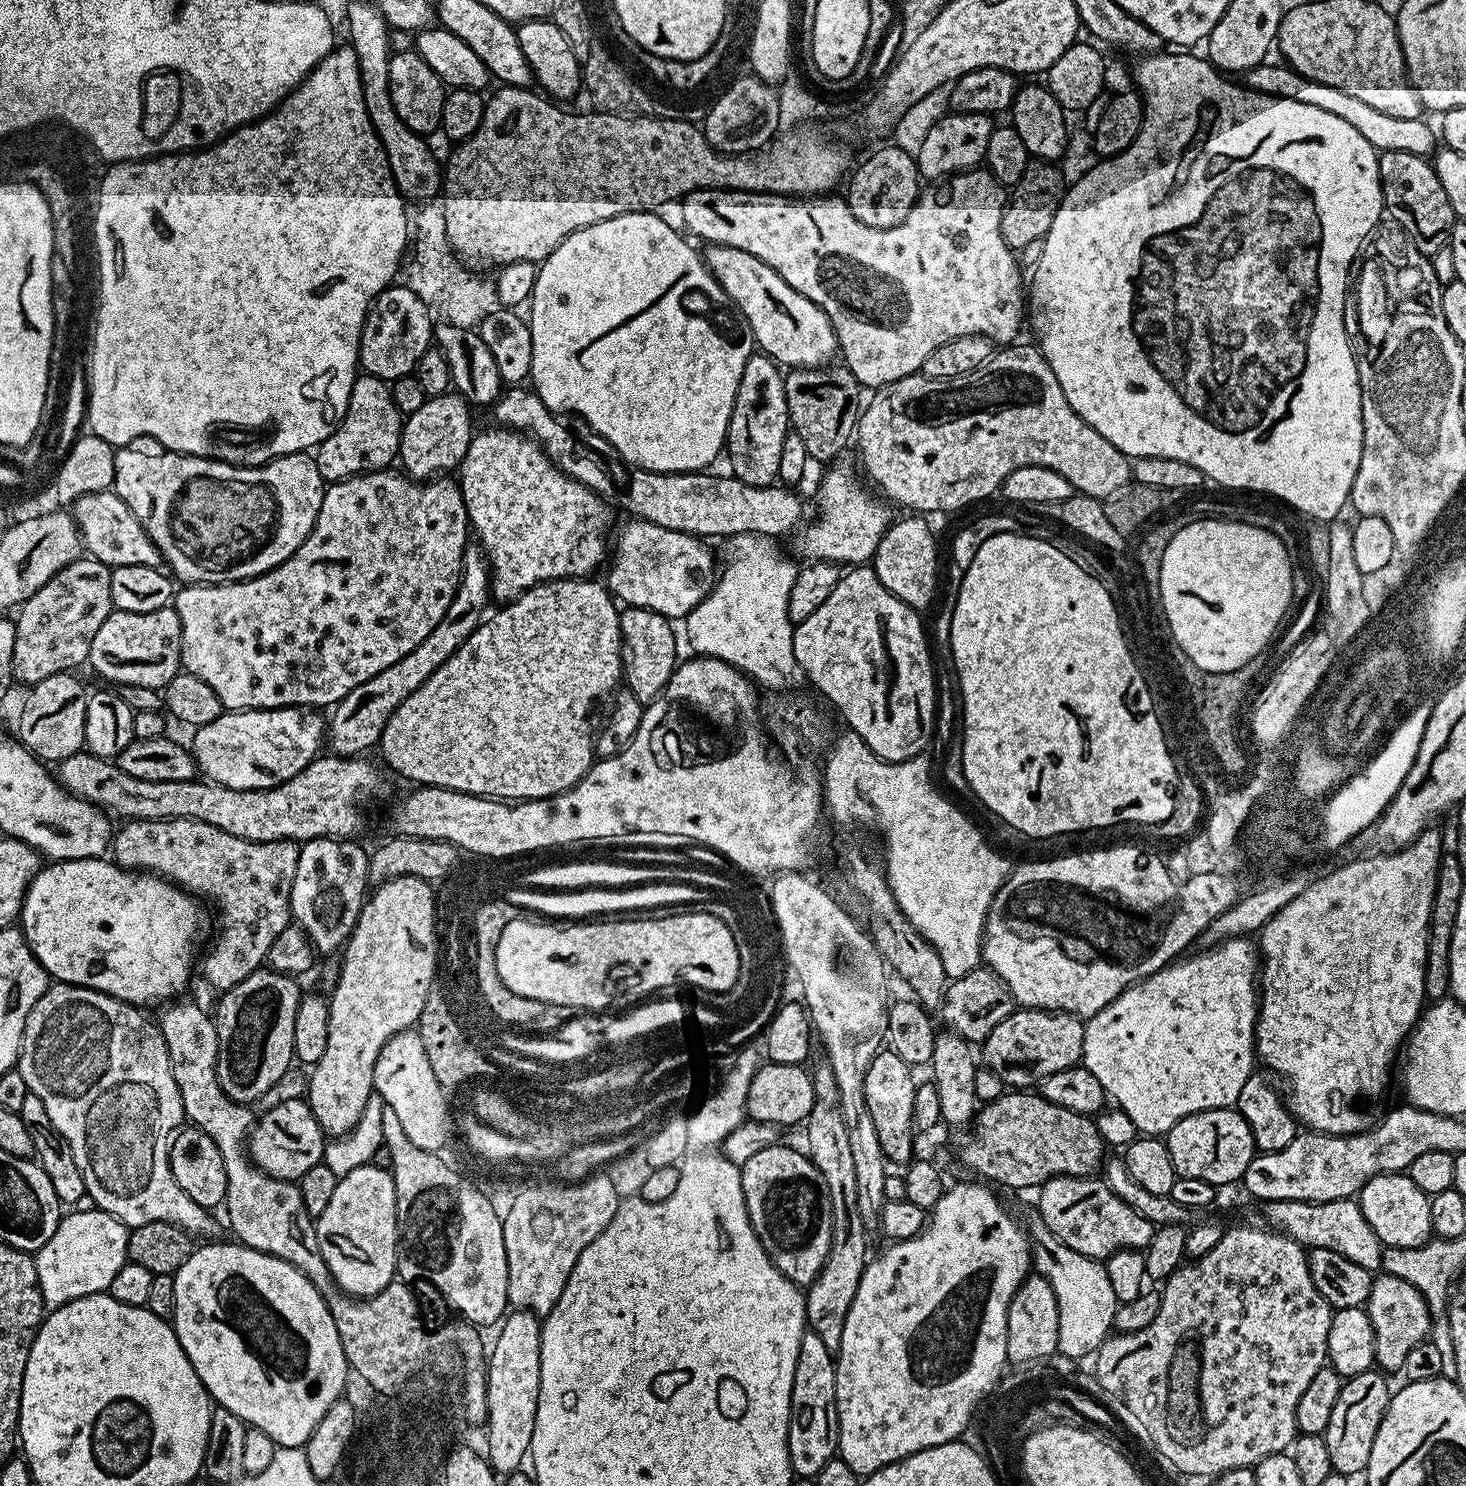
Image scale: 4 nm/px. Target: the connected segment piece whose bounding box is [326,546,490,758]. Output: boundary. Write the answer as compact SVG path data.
M469 546L464 550L464 569L460 571L460 585L452 599L452 605L446 610L442 622L430 630L430 634L410 654L406 654L394 666L374 674L362 686L354 686L346 698L342 698L339 704L331 709L332 721L328 724L328 736L326 732L326 744L333 753L345 758L356 758L367 748L375 749L380 743L382 730L386 730L386 722L390 722L390 714L434 674L442 662L450 659L464 643L468 641L468 635L482 622L485 615L484 607L490 601L490 569L488 561L484 559L484 553L479 547Z

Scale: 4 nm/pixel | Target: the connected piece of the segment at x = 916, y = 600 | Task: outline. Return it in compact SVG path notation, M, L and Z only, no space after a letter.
M908 514L905 520L897 519L882 538L874 557L874 567L882 586L890 590L904 604L925 610L936 596L936 540L927 519Z

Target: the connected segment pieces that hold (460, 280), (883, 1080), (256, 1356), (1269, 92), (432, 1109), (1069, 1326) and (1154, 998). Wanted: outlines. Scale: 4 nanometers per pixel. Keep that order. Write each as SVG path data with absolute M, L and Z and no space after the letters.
M425 201L409 213L414 264L410 268L407 287L422 298L423 304L431 309L435 319L443 324L460 329L479 327L479 324L496 311L496 291L493 287L480 284L478 277L464 271L446 238L446 218L441 201Z
M890 1050L877 1052L876 1057L870 1062L865 1078L865 1102L869 1108L870 1116L874 1122L874 1130L880 1139L883 1155L889 1161L893 1160L901 1166L907 1165L913 1159L912 1132L914 1125L914 1098L916 1097L917 1081L912 1081L913 1069L898 1054Z
M208 1242L205 1248L197 1247L192 1253L190 1253L186 1259L180 1264L180 1267L176 1269L174 1275L172 1276L172 1281L174 1282L174 1306L172 1307L172 1314L170 1317L171 1323L176 1329L176 1337L178 1342L182 1346L182 1350L190 1358L190 1362L194 1366L194 1370L198 1374L198 1378L204 1384L204 1389L207 1390L209 1397L219 1407L230 1410L239 1420L243 1420L245 1425L257 1428L260 1431L264 1431L273 1442L282 1448L303 1448L305 1442L310 1438L310 1434L314 1434L314 1426L318 1426L318 1422L322 1422L322 1418L326 1418L326 1410L330 1410L334 1406L336 1400L340 1399L345 1395L346 1390L344 1390L344 1383L348 1380L348 1372L350 1376L350 1357L346 1351L345 1341L342 1339L341 1329L338 1327L338 1320L335 1315L331 1316L328 1313L329 1305L326 1303L323 1296L321 1296L319 1290L308 1281L307 1278L296 1269L292 1264L287 1264L284 1260L280 1260L276 1256L271 1256L269 1252L259 1252L253 1248L248 1248L246 1245L239 1242L231 1242L232 1244L212 1244L216 1242Z
M1263 62L1256 68L1243 73L1242 84L1245 89L1259 92L1262 96L1277 96L1294 102L1306 102L1306 106L1318 106L1318 110L1326 110L1326 114L1335 114L1342 122L1350 122L1366 142L1376 149L1377 153L1402 150L1406 154L1431 157L1438 148L1438 132L1427 124L1424 118L1390 118L1390 114L1382 114L1382 110L1374 110L1367 102L1359 98L1350 98L1350 94L1342 94L1342 90L1334 90L1334 86L1322 86L1322 82L1314 82L1288 67L1283 62L1270 64Z
M400 1033L389 1039L379 1052L372 1079L375 1093L398 1115L407 1137L427 1152L441 1151L446 1138L454 1130L454 1118L448 1112L445 1089L434 1078L420 1036Z
M1041 1222L1034 1224L1032 1232L1030 1228L1034 1241L1030 1256L1035 1271L1044 1276L1054 1290L1058 1306L1058 1352L1075 1358L1082 1358L1087 1352L1088 1355L1095 1353L1113 1331L1112 1319L1118 1307L1105 1265L1064 1245Z
M1239 938L1222 941L1215 947L1200 950L1197 956L1193 954L1177 958L1171 964L1167 964L1160 972L1153 976L1141 979L1139 982L1127 988L1126 991L1114 1002L1106 1005L1102 1011L1094 1016L1087 1017L1084 1026L1084 1055L1082 1066L1098 1078L1098 1082L1104 1087L1105 1093L1112 1096L1115 1103L1123 1112L1130 1114L1130 1122L1134 1122L1137 1133L1145 1136L1163 1137L1182 1118L1190 1114L1198 1114L1215 1108L1230 1108L1237 1102L1236 1099L1247 1089L1250 1077L1254 1071L1252 1060L1257 1059L1256 1054L1256 1018L1258 1015L1258 968L1256 972L1256 956L1258 948L1251 939Z

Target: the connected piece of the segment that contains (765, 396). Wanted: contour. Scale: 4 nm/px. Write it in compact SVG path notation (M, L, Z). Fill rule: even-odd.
M753 354L746 362L746 370L742 370L728 423L726 457L732 467L729 468L731 475L746 482L746 486L770 488L777 483L778 465L782 462L782 450L790 431L784 377L781 365L763 354Z

